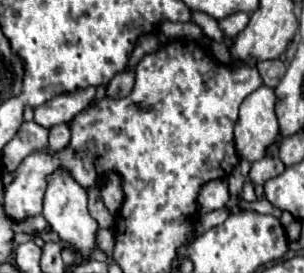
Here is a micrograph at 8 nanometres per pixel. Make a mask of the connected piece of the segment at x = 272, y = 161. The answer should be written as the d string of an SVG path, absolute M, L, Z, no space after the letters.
M265 156L263 160L251 164L249 180L253 184L265 184L267 180L279 176L283 170L285 170L285 166L283 166L283 162L277 156Z

